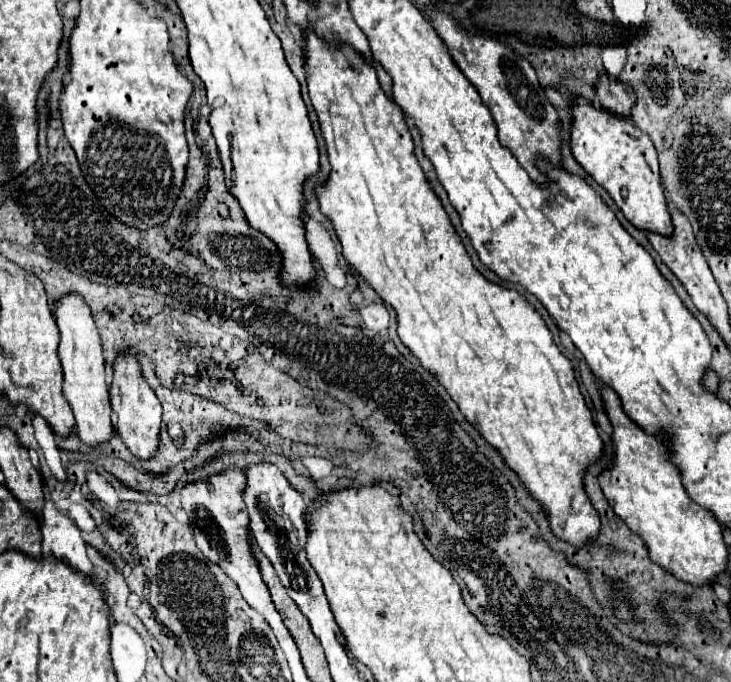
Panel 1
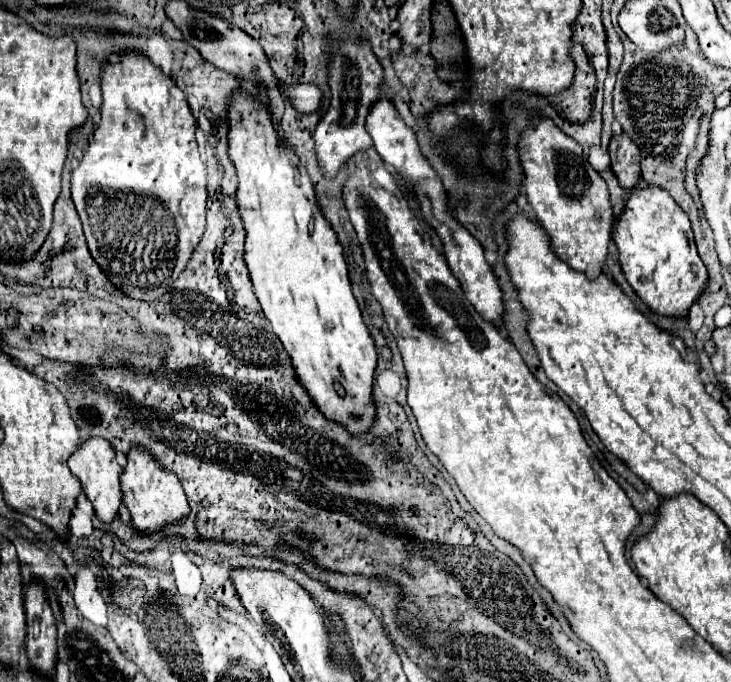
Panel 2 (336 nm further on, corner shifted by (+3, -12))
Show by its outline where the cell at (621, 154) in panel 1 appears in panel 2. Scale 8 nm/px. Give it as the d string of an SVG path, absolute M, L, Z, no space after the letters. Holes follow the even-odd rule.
M639 186L629 194L629 200L625 204L623 214L619 216L615 228L613 228L613 240L619 248L619 260L623 274L627 282L633 286L635 294L641 298L641 302L655 314L659 316L669 316L669 318L687 318L691 306L703 296L705 286L709 282L707 268L703 260L697 254L695 242L693 242L693 232L687 214L673 202L673 198L655 186Z

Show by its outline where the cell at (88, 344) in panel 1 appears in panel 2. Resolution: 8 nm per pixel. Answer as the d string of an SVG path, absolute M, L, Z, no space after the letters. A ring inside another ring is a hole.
M87 440L85 444L79 446L75 456L71 456L69 468L71 468L71 474L81 482L85 496L93 504L95 516L103 524L111 524L117 518L117 512L119 512L119 506L121 506L121 500L123 500L121 482L119 482L123 468L117 464L111 444L107 444L105 440Z

